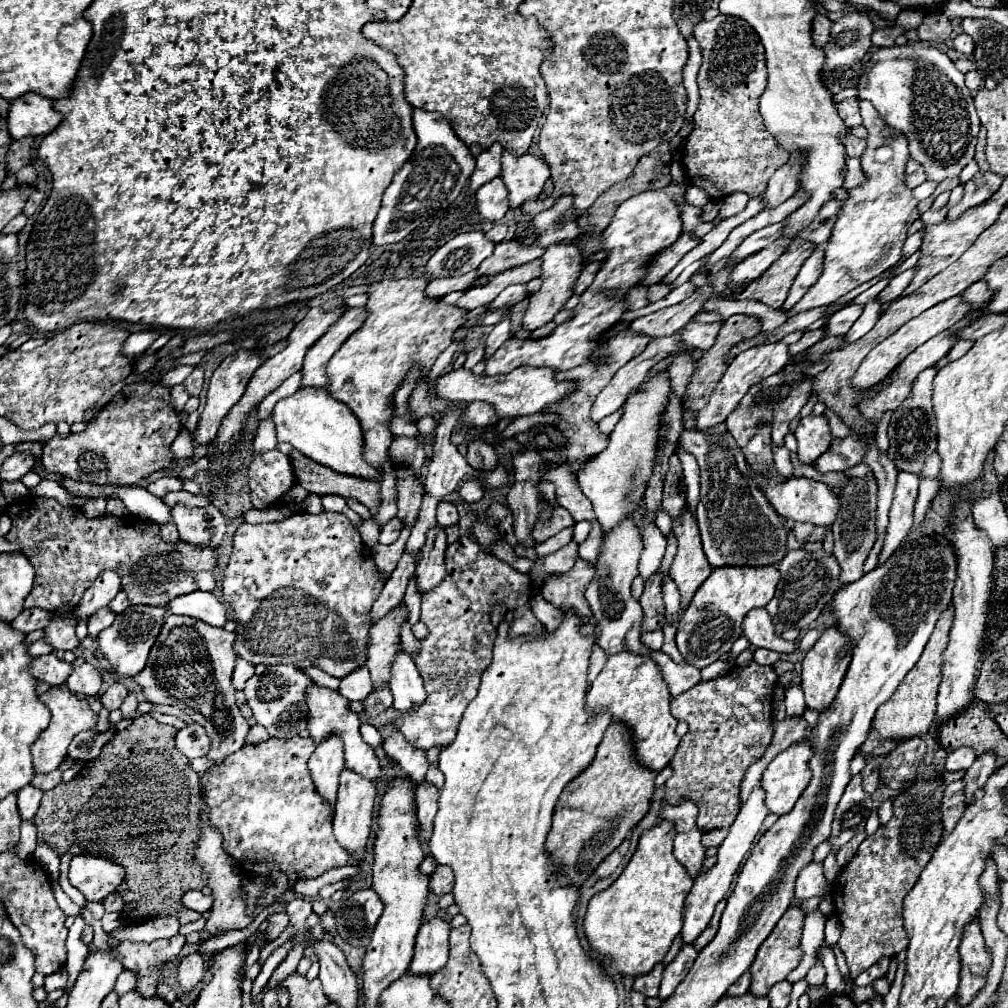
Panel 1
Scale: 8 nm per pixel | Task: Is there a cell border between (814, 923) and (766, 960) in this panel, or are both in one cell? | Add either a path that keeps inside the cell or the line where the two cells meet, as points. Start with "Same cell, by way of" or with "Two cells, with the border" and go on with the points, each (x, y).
Two cells, with the border (786, 980), (787, 975), (799, 965), (802, 957), (800, 938), (806, 916)

